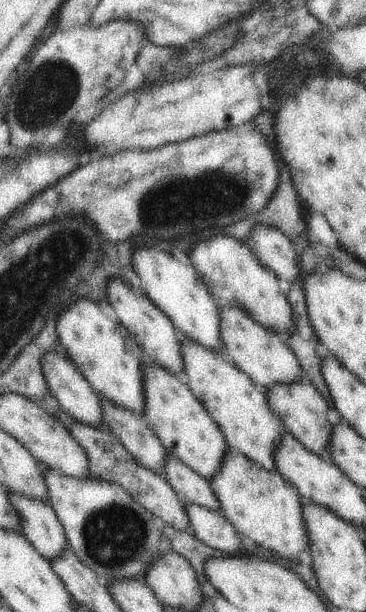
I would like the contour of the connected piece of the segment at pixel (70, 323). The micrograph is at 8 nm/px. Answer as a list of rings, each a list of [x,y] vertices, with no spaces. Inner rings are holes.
[[[77,298],[70,308],[60,317],[53,330],[58,332],[65,355],[77,368],[77,371],[89,382],[94,392],[106,400],[112,401],[113,405],[127,411],[137,412],[141,415],[146,410],[146,391],[144,387],[144,364],[145,356],[142,347],[130,336],[129,330],[118,320],[114,312],[103,308],[103,304],[83,298]]]

